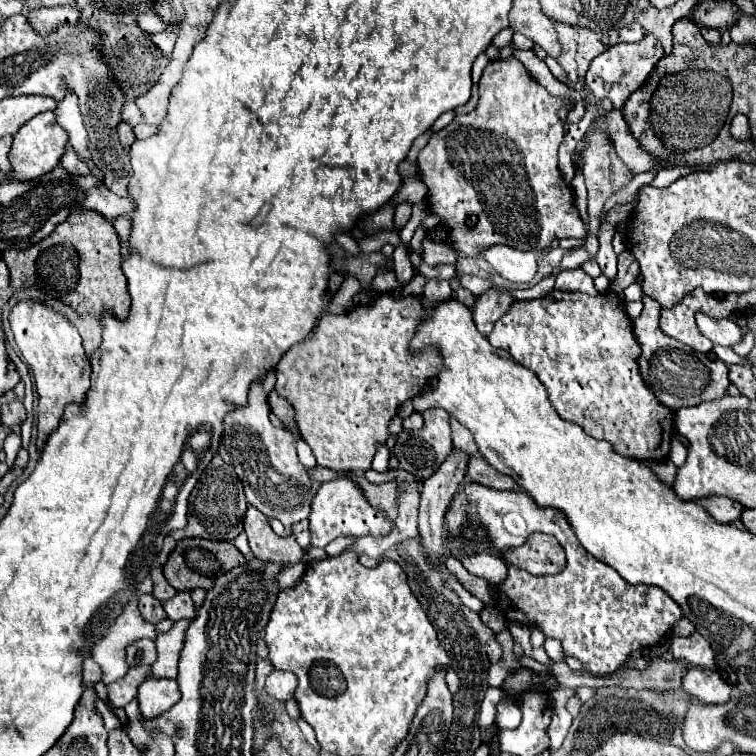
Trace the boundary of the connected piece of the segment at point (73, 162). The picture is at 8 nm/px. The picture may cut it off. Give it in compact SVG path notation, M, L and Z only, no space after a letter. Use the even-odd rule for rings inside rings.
M67 150L61 158L61 166L65 170L69 170L71 174L89 174L89 168L85 166L85 162L77 160L77 154L73 154L73 150Z

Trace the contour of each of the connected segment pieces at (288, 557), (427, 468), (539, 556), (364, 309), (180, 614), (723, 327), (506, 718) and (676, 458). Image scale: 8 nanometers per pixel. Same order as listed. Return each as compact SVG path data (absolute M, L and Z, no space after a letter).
M253 506L247 508L243 524L245 524L245 534L249 538L253 556L261 558L263 562L273 562L281 568L293 566L303 560L305 552L301 550L297 540L293 536L287 536L287 538L277 536L271 530L267 518Z
M431 408L431 410L423 412L423 418L425 418L425 424L423 424L421 430L401 432L395 446L393 446L393 452L399 458L399 466L403 470L407 470L409 474L421 478L421 480L435 474L437 468L443 464L443 460L453 450L451 430L449 430L449 414L445 410L441 410L441 408Z
M543 533L532 534L525 544L505 550L499 554L499 558L507 566L515 566L537 576L557 574L567 566L565 550L561 550L561 544L553 536Z
M387 292L371 304L357 306L345 314L325 314L311 338L285 352L275 368L275 392L293 406L297 428L303 432L303 440L311 446L319 466L353 472L369 470L377 448L389 438L389 424L399 406L421 394L427 380L439 374L441 354L435 346L427 346L421 352L413 352L409 346L425 316L417 296L393 296Z
M177 592L175 598L163 602L163 608L173 622L181 618L189 618L189 620L195 618L195 604L189 598L189 592Z
M697 312L695 320L697 320L697 326L699 326L701 334L705 338L709 338L713 344L719 344L719 346L733 346L743 336L743 330L729 318L727 320L717 320L717 318L709 318L707 314Z
M503 698L497 704L497 724L501 728L509 728L509 730L513 730L515 726L521 724L521 710L509 698Z
M673 440L671 442L671 454L669 454L669 458L675 462L675 466L683 466L685 464L685 456L687 456L687 448L681 442Z

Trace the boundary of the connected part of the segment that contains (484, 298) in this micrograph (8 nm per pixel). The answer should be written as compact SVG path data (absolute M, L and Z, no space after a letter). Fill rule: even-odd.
M489 288L483 294L475 296L475 304L471 308L473 312L473 320L477 324L477 330L481 334L489 334L495 326L495 322L509 310L509 306L515 302L513 294L509 294L507 290L499 290L499 288Z

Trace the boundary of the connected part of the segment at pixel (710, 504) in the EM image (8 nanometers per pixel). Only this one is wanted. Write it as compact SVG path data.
M709 496L709 498L697 498L693 500L695 504L703 506L709 516L717 522L733 522L741 516L743 506L739 502L733 502L731 498L723 498L723 496Z

